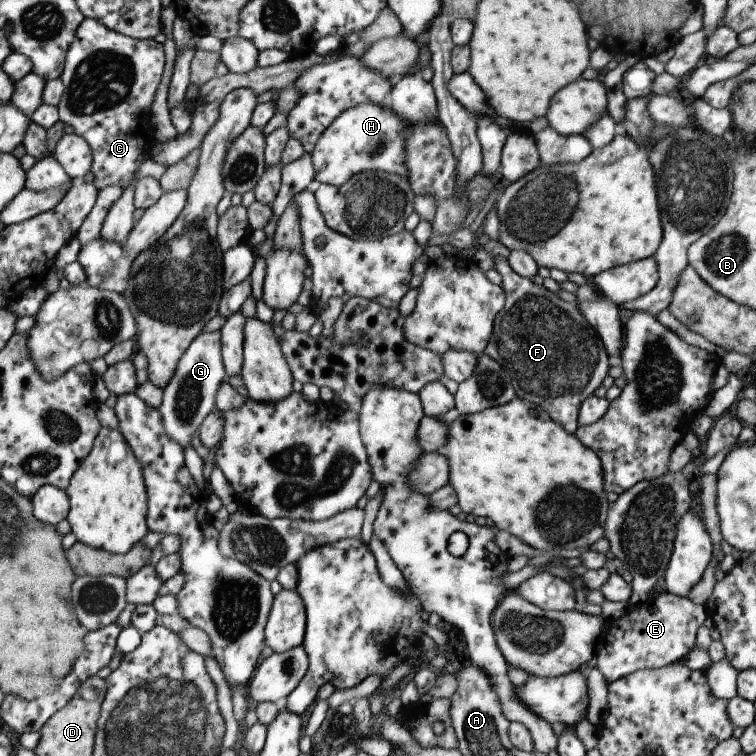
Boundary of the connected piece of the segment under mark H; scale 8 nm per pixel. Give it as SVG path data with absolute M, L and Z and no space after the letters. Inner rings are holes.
M365 102L343 110L321 132L309 153L314 180L332 186L345 184L351 176L361 172L387 172L408 176L405 168L405 128L407 124L393 110L382 105Z

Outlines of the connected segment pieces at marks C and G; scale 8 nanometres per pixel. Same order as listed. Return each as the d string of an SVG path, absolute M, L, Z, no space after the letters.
M84 19L77 26L71 44L65 52L63 71L59 76L63 84L63 94L56 108L58 121L69 125L75 135L87 142L91 152L92 183L97 190L105 186L127 188L145 156L156 144L150 110L161 82L163 66L163 46L153 39L135 40L108 30L103 24L92 19Z
M219 332L197 334L183 355L179 356L173 376L161 388L161 402L157 408L165 436L181 446L181 450L190 445L191 436L203 418L215 409L215 394L226 378L220 354Z

